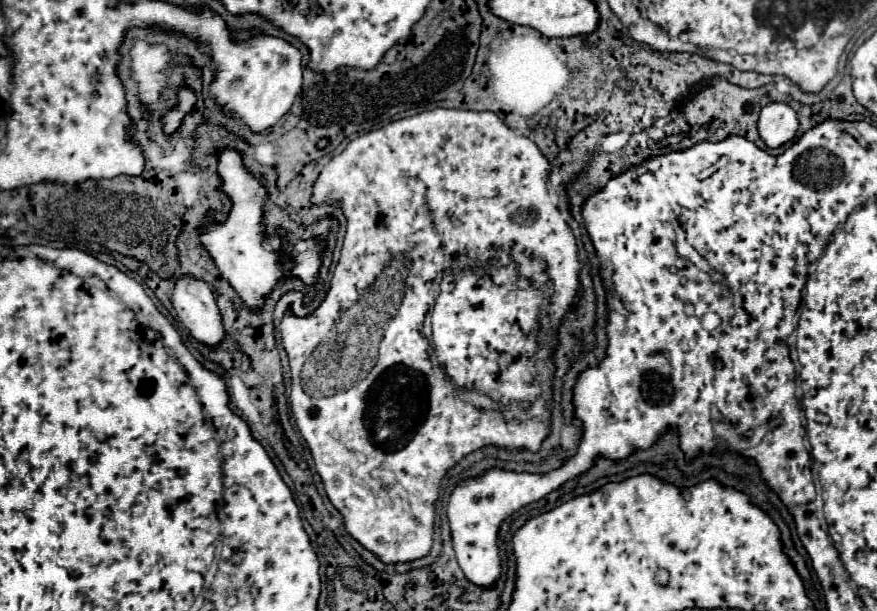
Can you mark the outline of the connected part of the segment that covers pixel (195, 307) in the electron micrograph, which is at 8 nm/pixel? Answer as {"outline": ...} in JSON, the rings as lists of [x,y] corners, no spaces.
{"outline":[[[181,278],[171,294],[173,308],[195,340],[207,348],[217,348],[225,338],[221,312],[211,288],[203,280]]]}

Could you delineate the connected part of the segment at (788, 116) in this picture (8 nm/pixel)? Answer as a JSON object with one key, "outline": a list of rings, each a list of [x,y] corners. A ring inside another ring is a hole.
{"outline":[[[783,102],[767,104],[757,122],[759,138],[767,144],[767,148],[779,148],[789,142],[797,134],[797,126],[795,110]]]}

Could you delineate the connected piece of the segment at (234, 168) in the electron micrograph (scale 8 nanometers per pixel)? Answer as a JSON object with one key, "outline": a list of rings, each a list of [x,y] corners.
{"outline":[[[223,150],[219,152],[219,176],[223,180],[223,192],[231,198],[231,210],[229,216],[223,224],[211,222],[205,232],[201,234],[201,242],[207,248],[207,252],[211,254],[211,258],[215,260],[217,268],[221,270],[221,274],[229,280],[229,284],[237,290],[237,294],[241,296],[241,300],[245,302],[245,306],[249,308],[261,308],[263,306],[263,296],[269,294],[275,284],[277,278],[287,276],[285,270],[279,268],[279,262],[283,258],[283,254],[289,254],[295,258],[297,266],[289,272],[291,276],[299,276],[307,286],[311,286],[317,280],[317,272],[321,266],[321,244],[315,242],[301,242],[301,244],[283,244],[279,248],[271,248],[271,244],[265,244],[265,228],[261,224],[261,216],[263,216],[263,200],[265,200],[265,188],[255,180],[253,174],[249,174],[245,170],[245,166],[241,164],[241,156],[235,150]]]}

